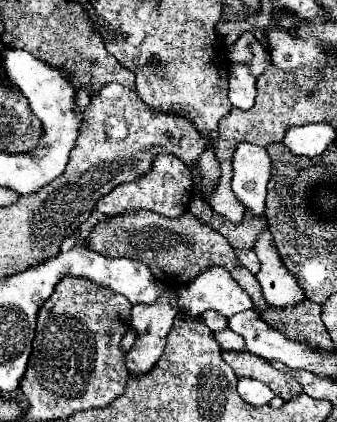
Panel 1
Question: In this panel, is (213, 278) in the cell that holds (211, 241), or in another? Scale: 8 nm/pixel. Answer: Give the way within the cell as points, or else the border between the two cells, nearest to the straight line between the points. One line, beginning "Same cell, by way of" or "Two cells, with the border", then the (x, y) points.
Two cells, with the border (175, 290), (186, 286), (197, 278), (199, 274), (204, 274), (209, 268), (223, 267), (229, 271), (231, 278), (251, 297), (253, 308)

